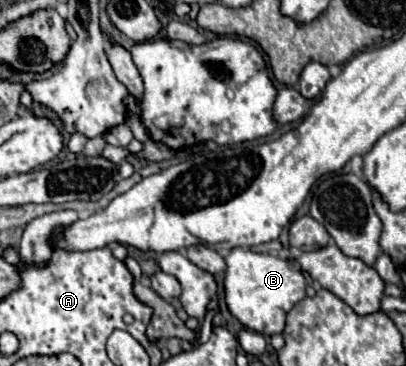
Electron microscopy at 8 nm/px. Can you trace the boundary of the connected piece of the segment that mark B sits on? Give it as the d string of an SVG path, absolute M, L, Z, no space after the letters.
M236 247L226 257L226 277L224 277L224 291L226 291L226 303L230 313L248 329L262 333L262 335L274 335L282 333L284 321L288 311L306 297L306 281L302 271L292 269L284 259L254 253L250 249Z

